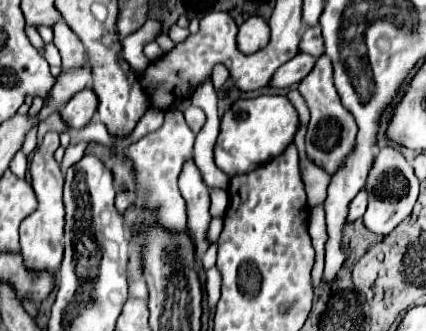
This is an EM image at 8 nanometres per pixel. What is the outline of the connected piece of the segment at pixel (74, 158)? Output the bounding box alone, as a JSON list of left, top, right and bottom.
[63,141,87,167]

